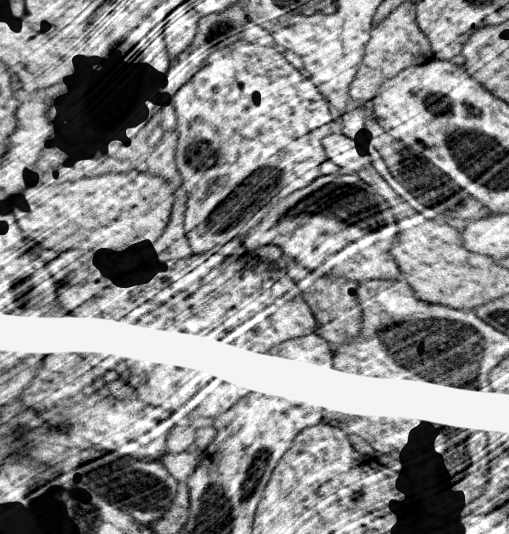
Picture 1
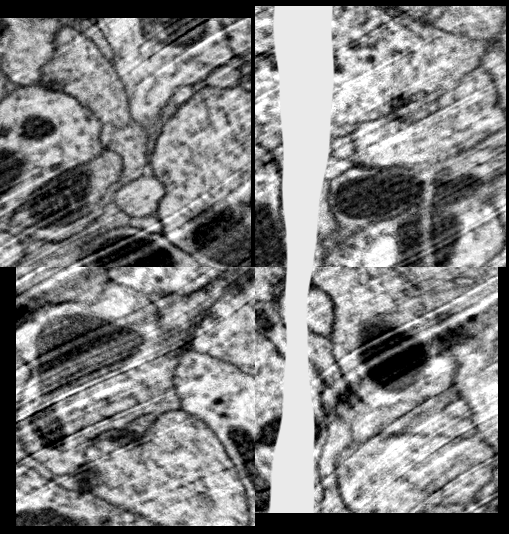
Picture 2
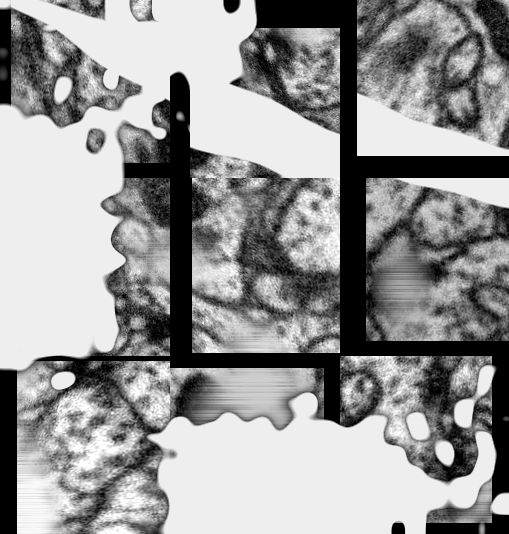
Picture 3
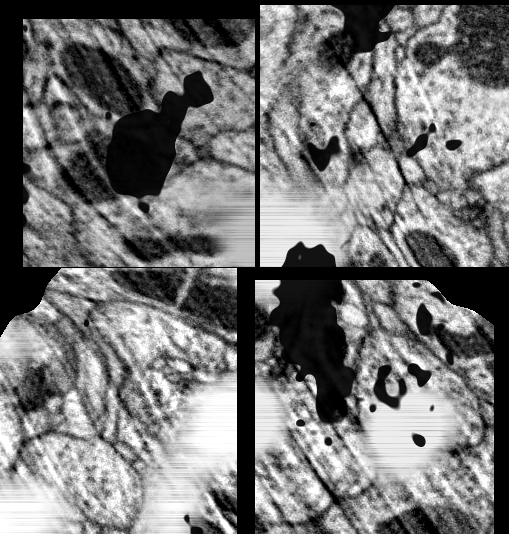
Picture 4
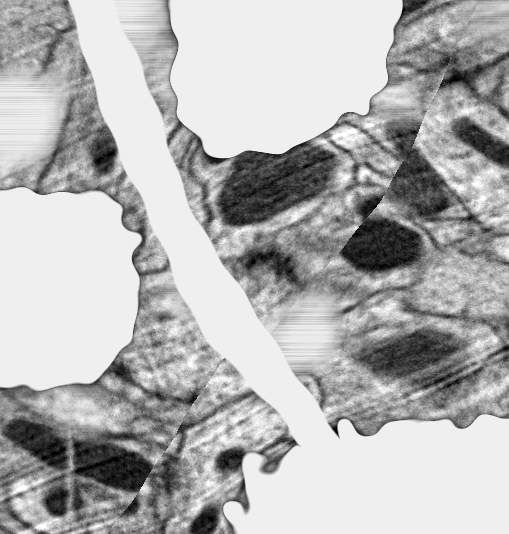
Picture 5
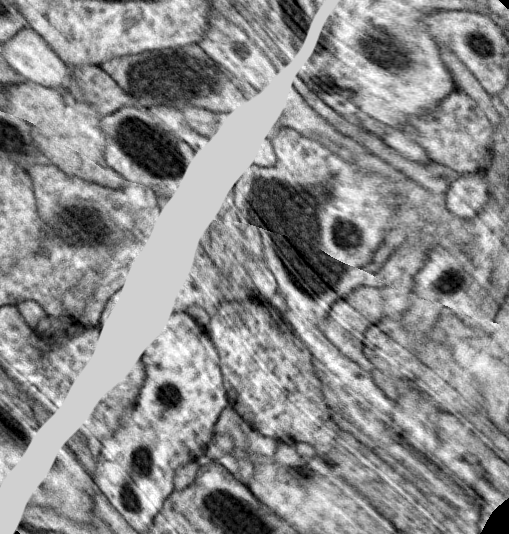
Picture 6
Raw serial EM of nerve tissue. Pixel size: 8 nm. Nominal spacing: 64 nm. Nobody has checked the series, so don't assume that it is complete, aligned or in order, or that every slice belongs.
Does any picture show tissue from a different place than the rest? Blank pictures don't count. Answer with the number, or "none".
3

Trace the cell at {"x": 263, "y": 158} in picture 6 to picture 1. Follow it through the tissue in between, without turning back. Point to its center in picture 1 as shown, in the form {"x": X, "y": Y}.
{"x": 347, "y": 154}

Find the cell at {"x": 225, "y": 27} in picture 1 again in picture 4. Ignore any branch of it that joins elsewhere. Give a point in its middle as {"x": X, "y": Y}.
{"x": 379, "y": 94}

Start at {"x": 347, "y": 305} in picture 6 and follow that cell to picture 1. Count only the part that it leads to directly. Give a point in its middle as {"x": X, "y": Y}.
{"x": 172, "y": 246}

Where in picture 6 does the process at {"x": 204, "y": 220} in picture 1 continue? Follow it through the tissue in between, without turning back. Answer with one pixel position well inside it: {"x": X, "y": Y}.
{"x": 310, "y": 208}

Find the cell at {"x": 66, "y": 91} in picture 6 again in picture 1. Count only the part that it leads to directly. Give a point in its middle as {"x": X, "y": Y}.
{"x": 435, "y": 264}

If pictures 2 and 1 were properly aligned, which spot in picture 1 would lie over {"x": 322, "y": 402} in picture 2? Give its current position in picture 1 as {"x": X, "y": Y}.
{"x": 178, "y": 127}

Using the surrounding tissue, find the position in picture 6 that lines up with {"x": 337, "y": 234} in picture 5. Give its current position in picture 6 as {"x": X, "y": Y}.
{"x": 240, "y": 245}

